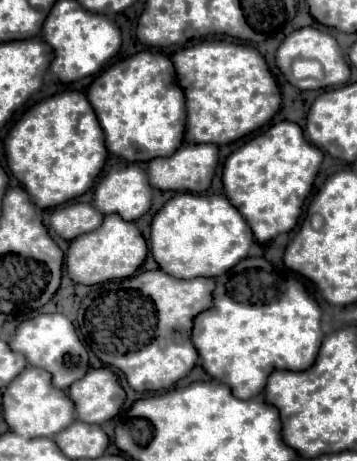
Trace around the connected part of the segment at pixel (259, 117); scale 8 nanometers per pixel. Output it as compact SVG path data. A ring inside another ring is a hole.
M202 41L174 57L178 83L186 93L186 141L226 145L264 127L280 109L280 87L258 49L232 41Z

